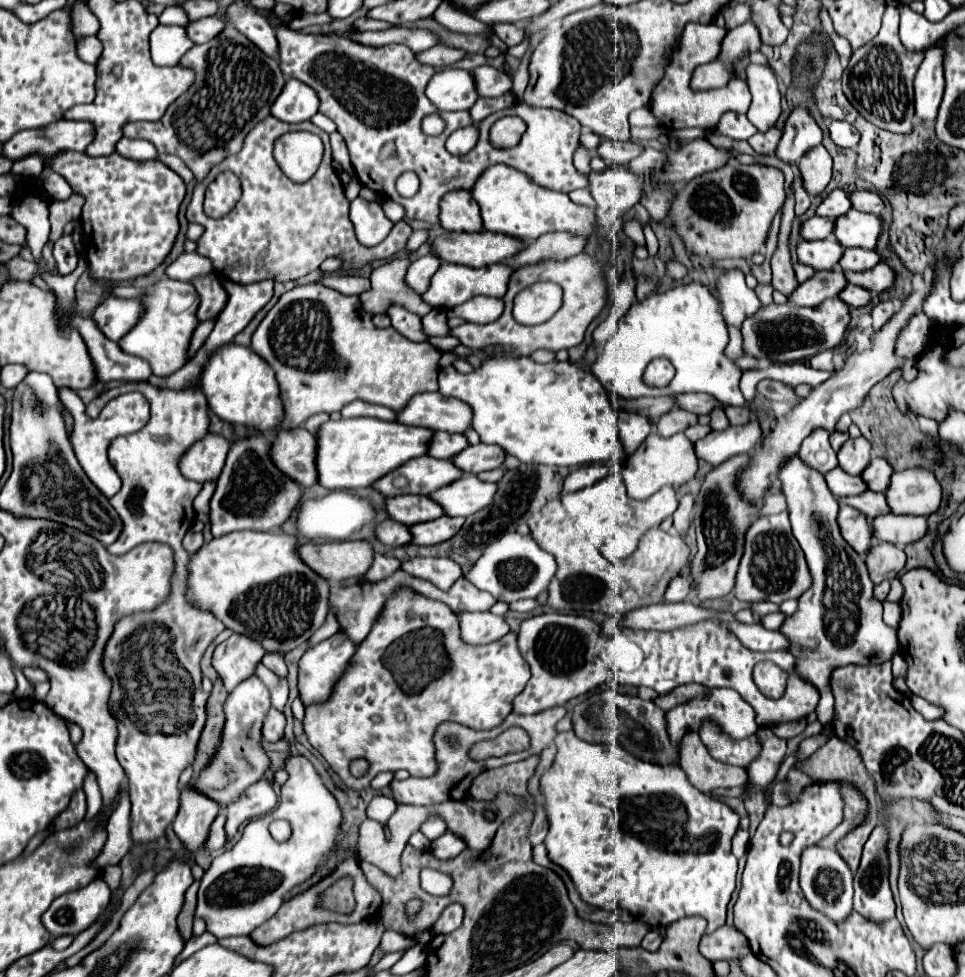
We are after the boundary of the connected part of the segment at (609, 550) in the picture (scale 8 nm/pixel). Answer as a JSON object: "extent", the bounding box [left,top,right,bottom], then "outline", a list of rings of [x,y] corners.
{"extent":[561,470,679,560],"outline":[[[615,470],[611,476],[599,480],[597,484],[593,484],[589,488],[583,488],[583,490],[573,492],[573,494],[565,494],[561,498],[561,502],[567,510],[567,514],[583,526],[583,530],[587,532],[589,542],[607,560],[627,558],[629,554],[633,554],[641,536],[651,528],[659,528],[659,524],[667,516],[673,516],[673,512],[679,506],[677,494],[671,488],[661,488],[649,500],[643,500],[643,502],[631,500],[625,492],[625,484],[623,484],[623,478],[621,478],[619,470]]]}

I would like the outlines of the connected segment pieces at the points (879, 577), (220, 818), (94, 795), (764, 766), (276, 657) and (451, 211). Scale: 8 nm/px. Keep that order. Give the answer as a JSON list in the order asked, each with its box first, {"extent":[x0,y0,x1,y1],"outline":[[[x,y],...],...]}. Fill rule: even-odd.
[{"extent":[867,536,905,584],"outline":[[[872,536],[871,550],[867,554],[867,568],[873,584],[879,584],[883,580],[893,580],[905,566],[905,550],[899,546],[893,546],[891,542],[883,542]]]},{"extent":[207,810,227,850],"outline":[[[221,810],[215,818],[215,822],[211,824],[211,836],[207,840],[207,848],[211,850],[221,850],[225,848],[227,844],[227,832],[225,832],[225,820],[227,820],[227,814],[225,810]]]},{"extent":[83,772,101,820],"outline":[[[93,772],[87,774],[83,790],[87,794],[87,816],[85,816],[85,820],[91,820],[99,812],[99,808],[101,808],[101,792],[99,792],[97,778],[95,778]]]},{"extent":[747,728,787,786],"outline":[[[759,728],[757,736],[763,744],[759,758],[749,766],[747,774],[751,784],[755,786],[769,786],[775,778],[777,772],[785,760],[787,754],[787,740],[777,738],[769,728]]]},{"extent":[263,654,287,678],"outline":[[[267,654],[267,656],[263,658],[263,664],[265,664],[271,672],[279,674],[281,678],[287,678],[287,666],[285,666],[285,662],[283,662],[283,654]]]},{"extent":[439,190,483,232],"outline":[[[451,190],[441,198],[439,224],[449,232],[479,232],[483,220],[469,190]]]}]

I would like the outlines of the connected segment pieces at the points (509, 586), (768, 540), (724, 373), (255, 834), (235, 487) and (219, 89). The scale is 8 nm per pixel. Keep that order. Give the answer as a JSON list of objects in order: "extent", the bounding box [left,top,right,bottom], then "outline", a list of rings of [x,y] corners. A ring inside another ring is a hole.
[{"extent":[465,532,557,602],"outline":[[[511,532],[499,538],[497,542],[493,542],[491,546],[487,546],[483,556],[471,566],[465,578],[475,588],[489,592],[497,600],[515,602],[523,598],[537,598],[539,594],[547,592],[555,572],[557,572],[555,558],[549,552],[543,552],[543,548],[535,544],[531,534],[521,536],[519,532]]]},{"extent":[735,510,811,602],"outline":[[[787,510],[775,516],[761,516],[751,524],[745,538],[745,554],[737,572],[735,596],[745,602],[785,602],[789,598],[799,598],[811,586],[811,572],[807,568],[803,550],[795,536],[791,534]]]},{"extent":[591,282,743,406],"outline":[[[701,282],[655,292],[643,302],[635,302],[627,314],[619,320],[619,330],[603,346],[597,362],[591,366],[593,374],[605,388],[611,388],[617,396],[627,400],[643,396],[705,392],[729,406],[743,406],[743,394],[739,380],[743,370],[725,356],[729,344],[727,324],[723,320],[719,298]],[[665,356],[675,366],[675,378],[667,388],[649,388],[643,384],[645,366]]]},{"extent":[195,758,343,938],"outline":[[[289,758],[285,770],[289,772],[289,780],[281,788],[281,802],[275,814],[249,820],[241,840],[217,856],[201,878],[195,918],[203,918],[207,930],[217,938],[249,936],[279,910],[289,890],[313,878],[333,854],[341,852],[337,838],[343,814],[337,798],[327,790],[307,758]],[[273,818],[285,818],[293,828],[293,836],[283,844],[275,842],[267,830]]]},{"extent":[211,434,303,538],"outline":[[[249,434],[231,440],[223,474],[217,478],[217,488],[211,498],[211,532],[215,538],[235,530],[279,530],[301,500],[303,488],[283,476],[271,460],[271,440],[263,434]]]},{"extent":[123,26,285,182],"outline":[[[231,26],[225,28],[211,42],[193,46],[183,56],[181,64],[189,66],[197,72],[197,78],[191,84],[191,88],[169,106],[169,110],[165,112],[165,116],[159,122],[129,122],[123,126],[123,136],[149,140],[157,148],[159,154],[179,156],[189,166],[189,170],[195,174],[195,178],[201,182],[213,166],[223,162],[227,156],[239,152],[243,146],[243,140],[251,132],[251,128],[271,114],[271,104],[275,102],[275,96],[279,96],[279,92],[283,90],[285,76],[275,58],[267,58],[267,56],[263,58],[259,48],[255,48],[255,44],[251,44],[251,40],[241,36]]]}]

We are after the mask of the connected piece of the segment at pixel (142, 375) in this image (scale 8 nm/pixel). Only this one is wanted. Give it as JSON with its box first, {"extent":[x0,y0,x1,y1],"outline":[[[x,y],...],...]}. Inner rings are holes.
{"extent":[67,314,151,382],"outline":[[[75,314],[67,326],[77,328],[77,332],[83,334],[89,354],[95,360],[99,382],[111,382],[111,380],[141,382],[151,378],[151,366],[145,360],[139,360],[139,356],[131,356],[123,352],[117,342],[107,340],[91,318],[83,318]]]}

